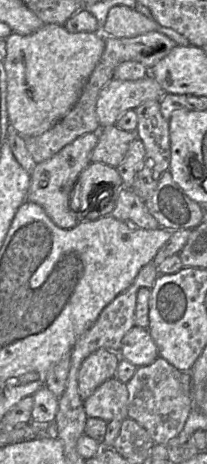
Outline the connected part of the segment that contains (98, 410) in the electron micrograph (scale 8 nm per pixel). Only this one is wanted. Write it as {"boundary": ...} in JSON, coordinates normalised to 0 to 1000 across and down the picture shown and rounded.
{"boundary":[[[560,813],[502,821],[440,853],[401,864],[401,875],[420,899],[488,901],[512,909],[618,901],[609,825]]]}

